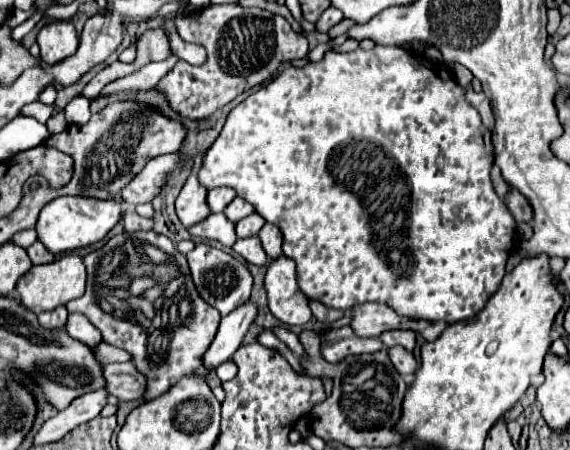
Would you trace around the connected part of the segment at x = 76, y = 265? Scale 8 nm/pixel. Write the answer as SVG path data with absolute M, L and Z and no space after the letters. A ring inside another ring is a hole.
M62 255L54 263L48 265L34 265L26 275L20 277L16 291L20 293L20 303L30 309L32 313L44 313L52 311L60 305L66 305L72 299L78 299L84 295L86 285L86 269L78 255Z

